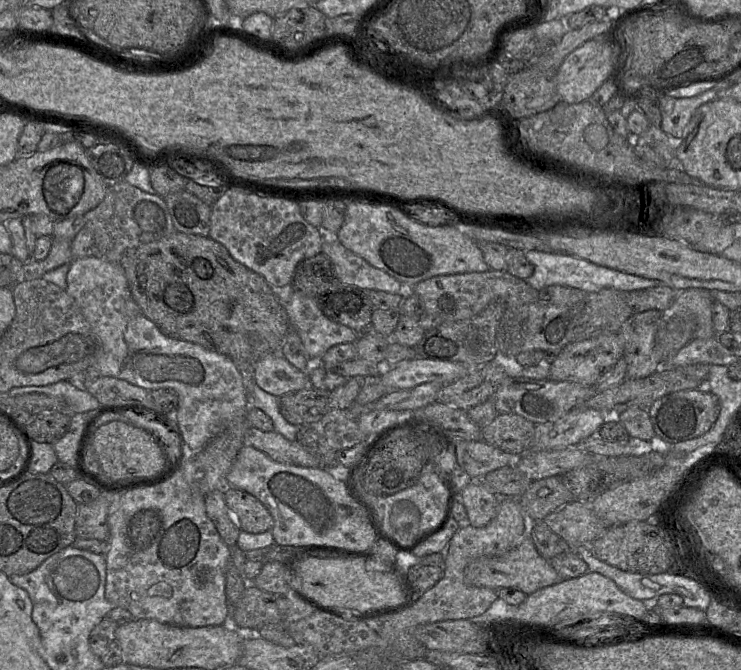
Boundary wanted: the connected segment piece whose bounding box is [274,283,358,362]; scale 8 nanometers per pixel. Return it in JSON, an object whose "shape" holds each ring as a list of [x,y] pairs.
{"shape":[[[291,283],[289,286],[274,289],[277,290],[279,302],[288,315],[290,328],[298,333],[305,352],[312,362],[318,361],[327,350],[335,345],[356,342],[358,335],[349,327],[328,319],[320,309],[316,298],[295,292]]]}

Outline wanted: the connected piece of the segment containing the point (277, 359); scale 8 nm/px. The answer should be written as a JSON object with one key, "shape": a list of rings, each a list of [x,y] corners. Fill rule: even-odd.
{"shape":[[[280,353],[268,354],[255,362],[253,376],[254,382],[262,390],[278,398],[290,392],[314,388],[307,372],[293,367]]]}

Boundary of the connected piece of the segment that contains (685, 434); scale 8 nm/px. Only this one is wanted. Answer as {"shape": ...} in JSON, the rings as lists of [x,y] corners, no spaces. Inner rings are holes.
{"shape":[[[681,390],[663,396],[653,403],[648,410],[655,434],[669,444],[690,440],[709,431],[716,422],[720,413],[719,398],[707,390]]]}

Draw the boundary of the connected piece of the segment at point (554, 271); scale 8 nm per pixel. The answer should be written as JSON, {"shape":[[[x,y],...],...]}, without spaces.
{"shape":[[[526,250],[524,254],[526,259],[534,265],[534,272],[526,279],[526,282],[536,290],[542,290],[551,285],[562,285],[577,288],[587,293],[595,293],[603,288],[613,288],[622,292],[630,292],[663,284],[656,279],[645,278],[597,265],[586,259],[567,254],[549,253],[538,250]]]}

